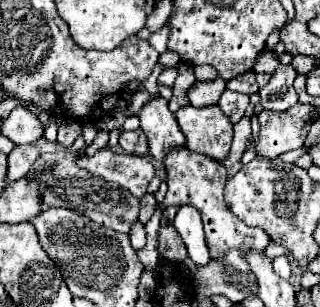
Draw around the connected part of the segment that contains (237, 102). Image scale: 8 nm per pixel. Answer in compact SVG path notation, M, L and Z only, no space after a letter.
M224 90L224 94L220 96L218 100L218 106L222 108L222 112L232 120L232 122L238 122L242 116L244 116L244 110L248 106L248 96L246 94L240 94L240 92L234 92L234 90Z

